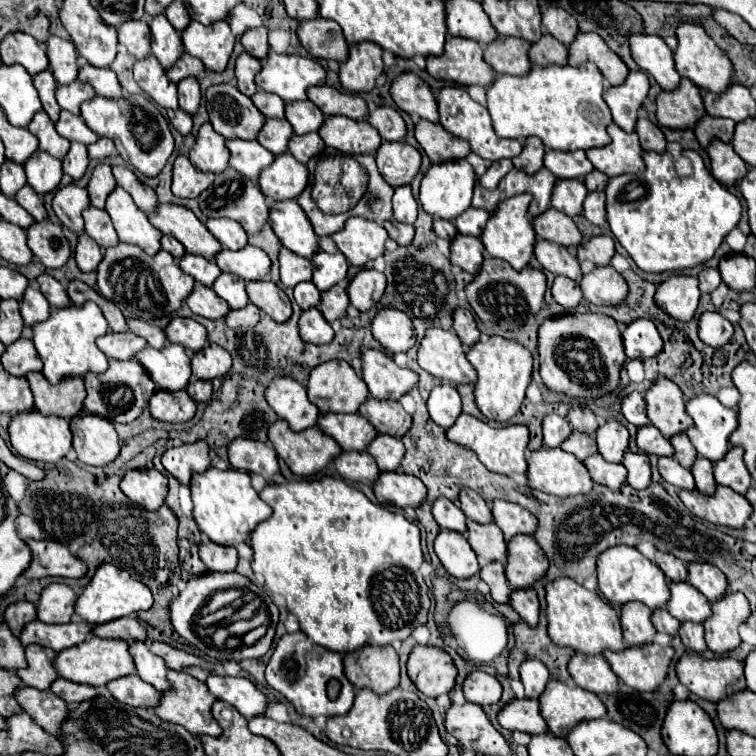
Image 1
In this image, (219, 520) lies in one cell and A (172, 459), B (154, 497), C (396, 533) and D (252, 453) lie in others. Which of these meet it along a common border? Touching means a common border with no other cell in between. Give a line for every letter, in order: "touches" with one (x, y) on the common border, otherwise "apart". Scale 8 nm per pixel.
A: touches (198, 472)
B: apart
C: touches (262, 520)
D: touches (240, 470)

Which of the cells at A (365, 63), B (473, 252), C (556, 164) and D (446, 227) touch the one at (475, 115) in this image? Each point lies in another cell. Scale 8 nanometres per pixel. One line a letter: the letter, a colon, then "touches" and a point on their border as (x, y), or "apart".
A: apart
B: apart
C: apart
D: apart

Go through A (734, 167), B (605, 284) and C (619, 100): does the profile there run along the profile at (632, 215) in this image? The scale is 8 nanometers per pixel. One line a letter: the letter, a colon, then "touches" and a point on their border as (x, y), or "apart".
A: touches (717, 179)
B: apart
C: apart

